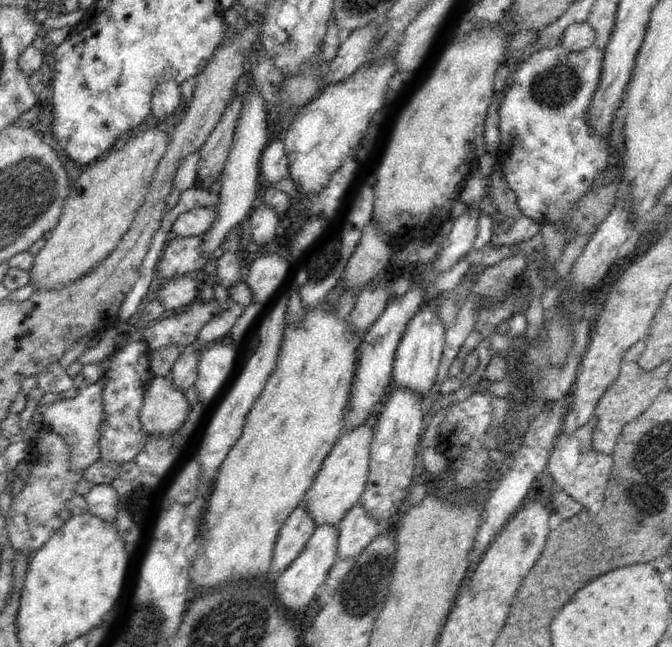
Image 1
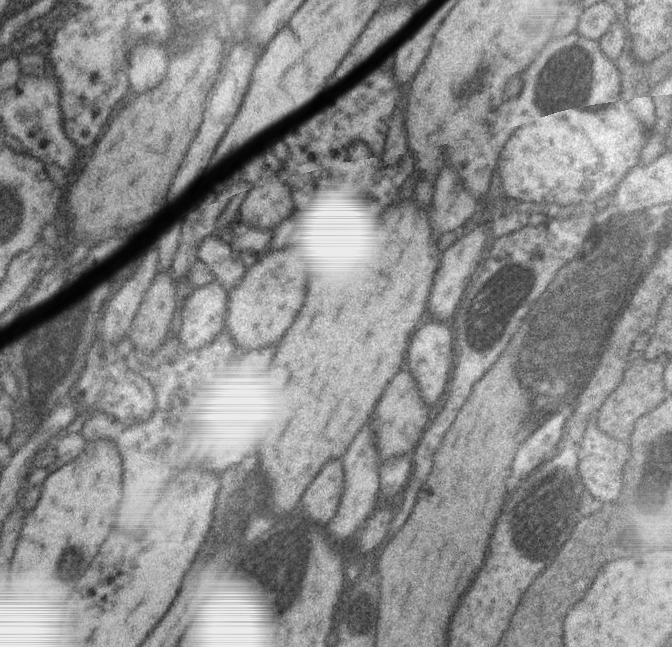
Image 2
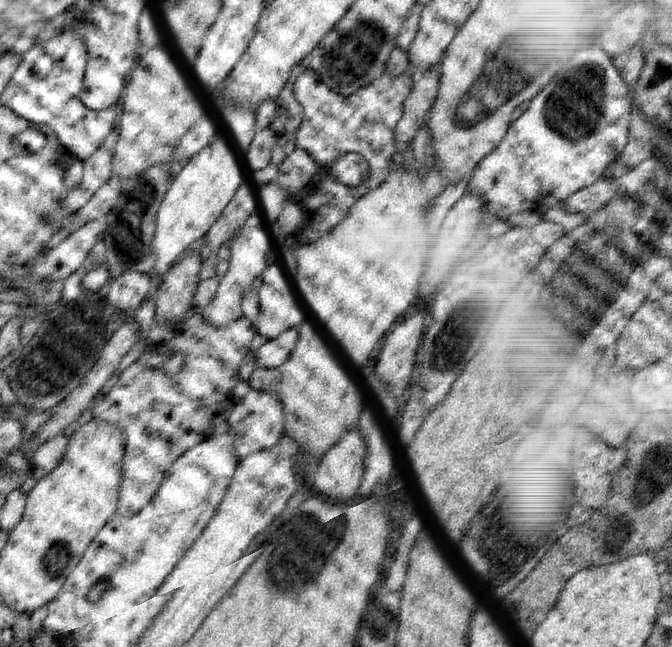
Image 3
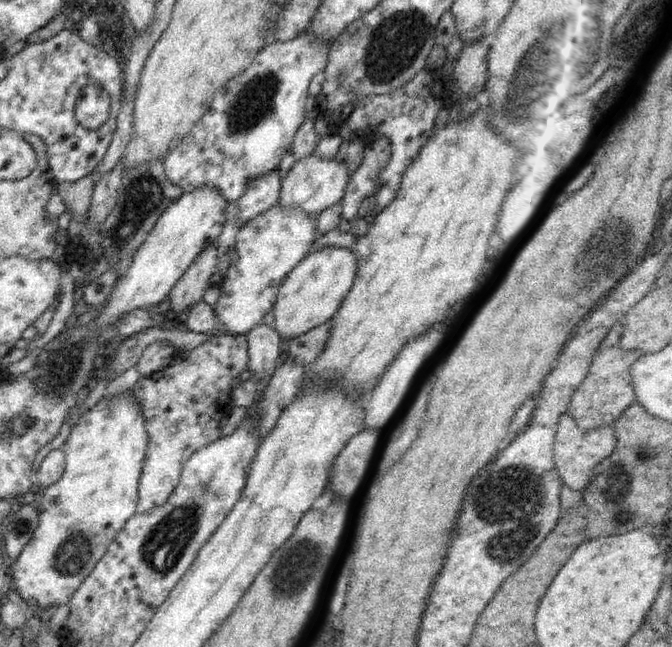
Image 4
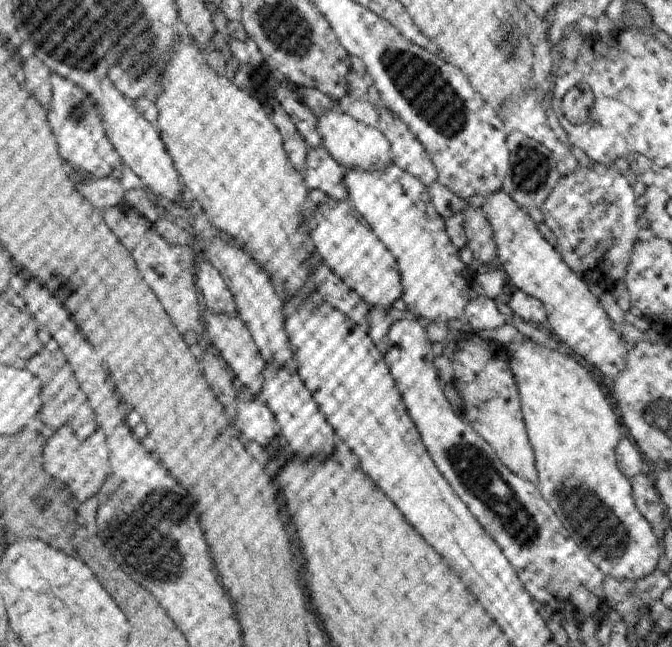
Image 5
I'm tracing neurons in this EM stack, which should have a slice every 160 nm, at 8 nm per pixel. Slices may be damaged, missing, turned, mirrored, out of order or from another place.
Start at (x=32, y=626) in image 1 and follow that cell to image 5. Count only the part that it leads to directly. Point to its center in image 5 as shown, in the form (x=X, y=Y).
(x=574, y=435)

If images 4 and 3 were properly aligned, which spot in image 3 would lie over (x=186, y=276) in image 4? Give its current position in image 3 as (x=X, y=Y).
(x=187, y=256)

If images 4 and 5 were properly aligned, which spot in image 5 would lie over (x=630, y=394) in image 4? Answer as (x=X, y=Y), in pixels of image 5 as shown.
(x=33, y=407)

